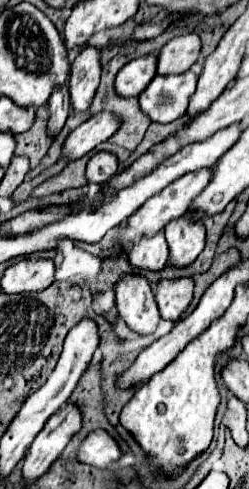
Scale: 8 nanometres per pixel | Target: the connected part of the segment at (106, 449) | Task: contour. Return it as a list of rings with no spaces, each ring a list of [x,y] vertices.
[[[105,430],[91,432],[77,452],[77,458],[95,468],[109,468],[123,456],[119,442]]]

